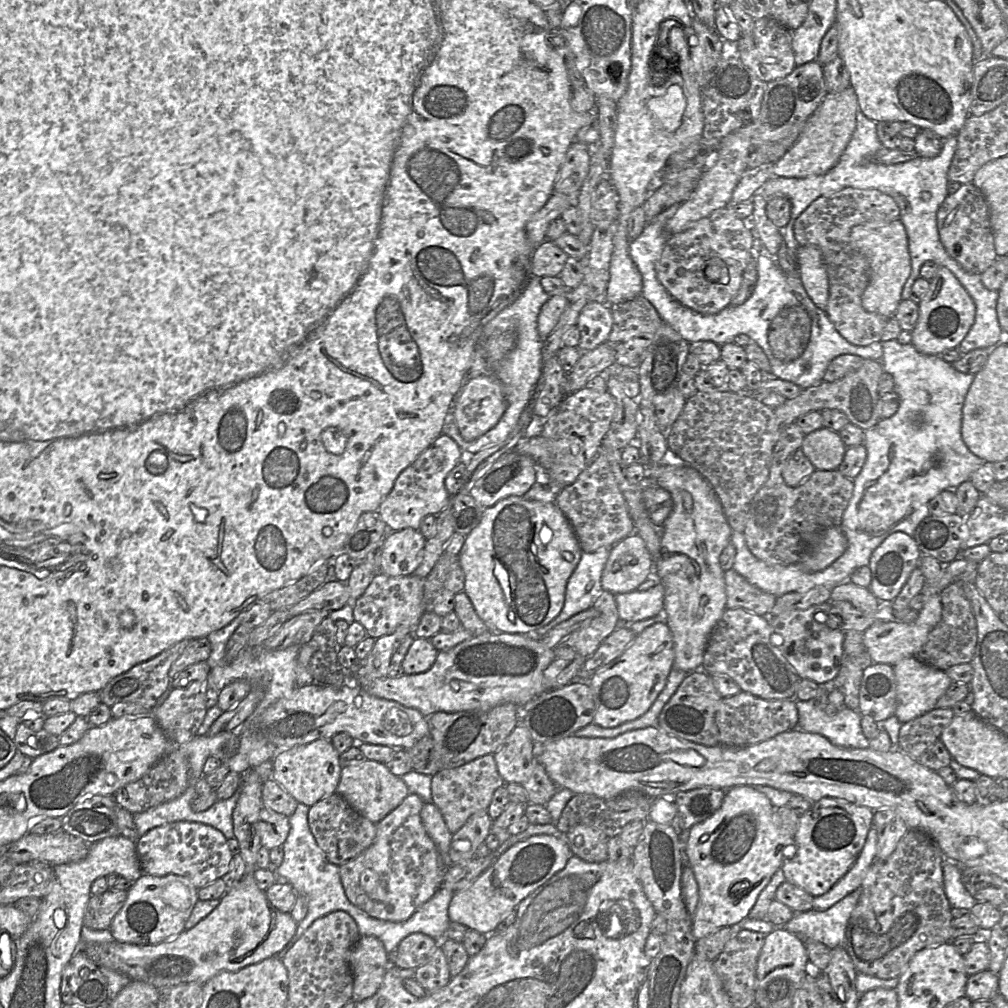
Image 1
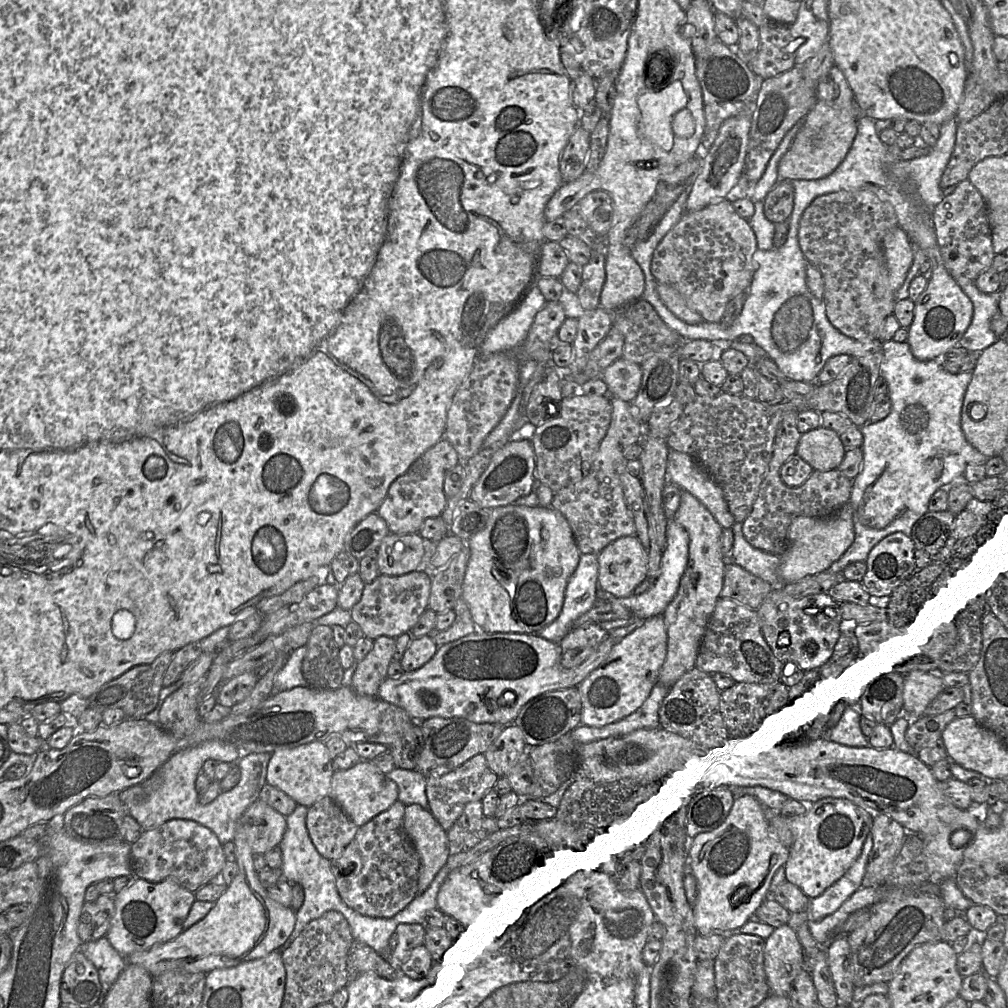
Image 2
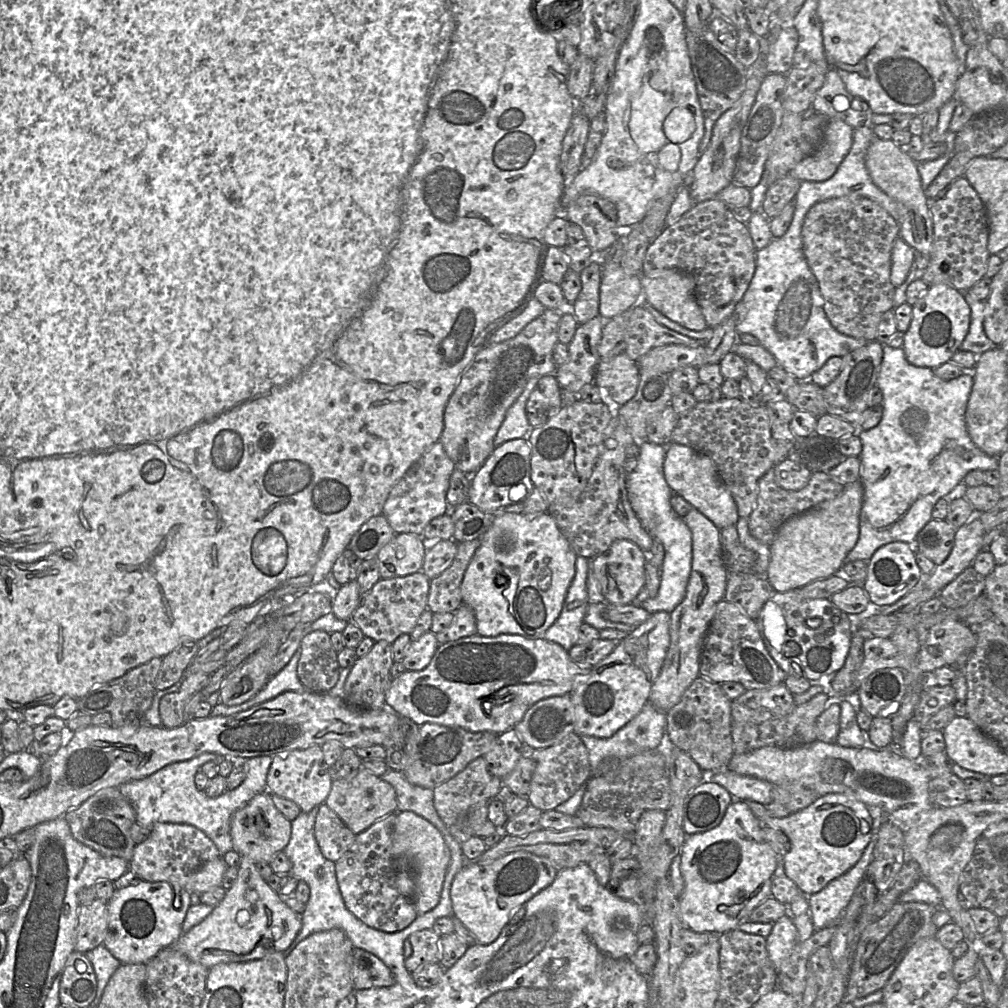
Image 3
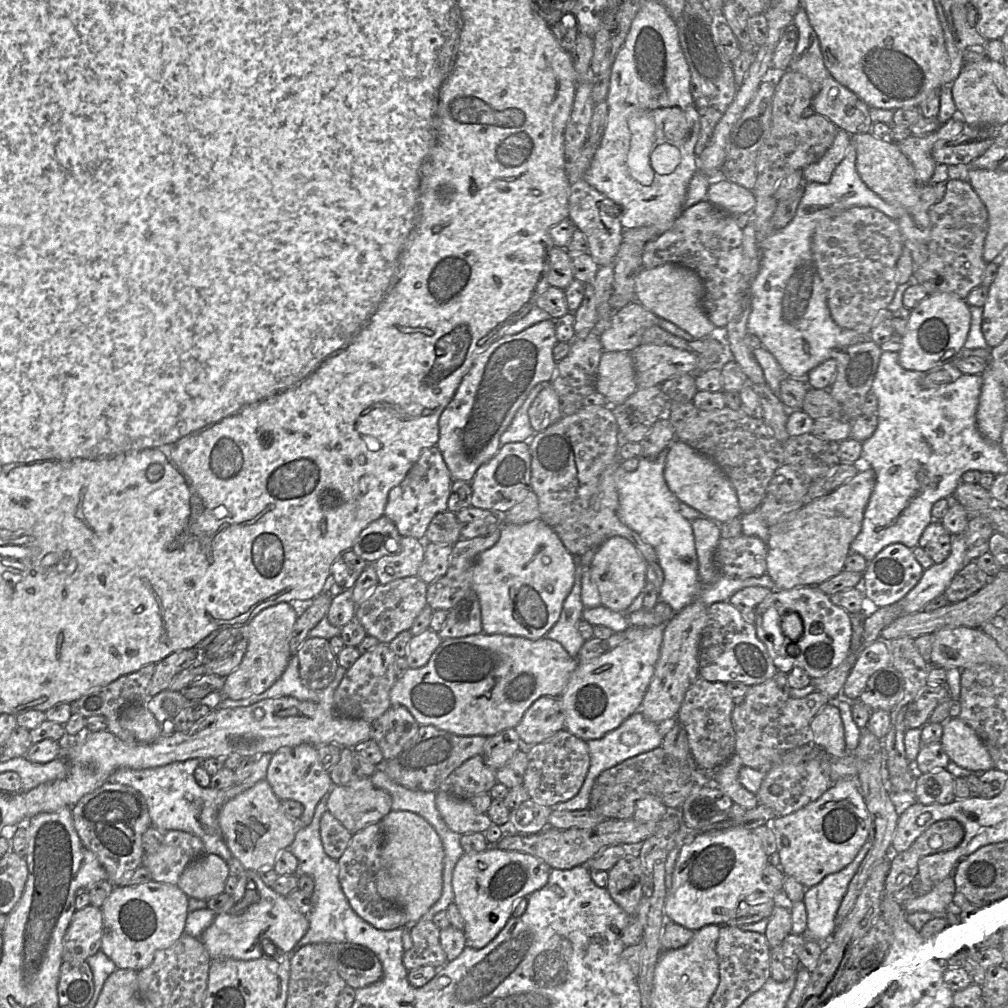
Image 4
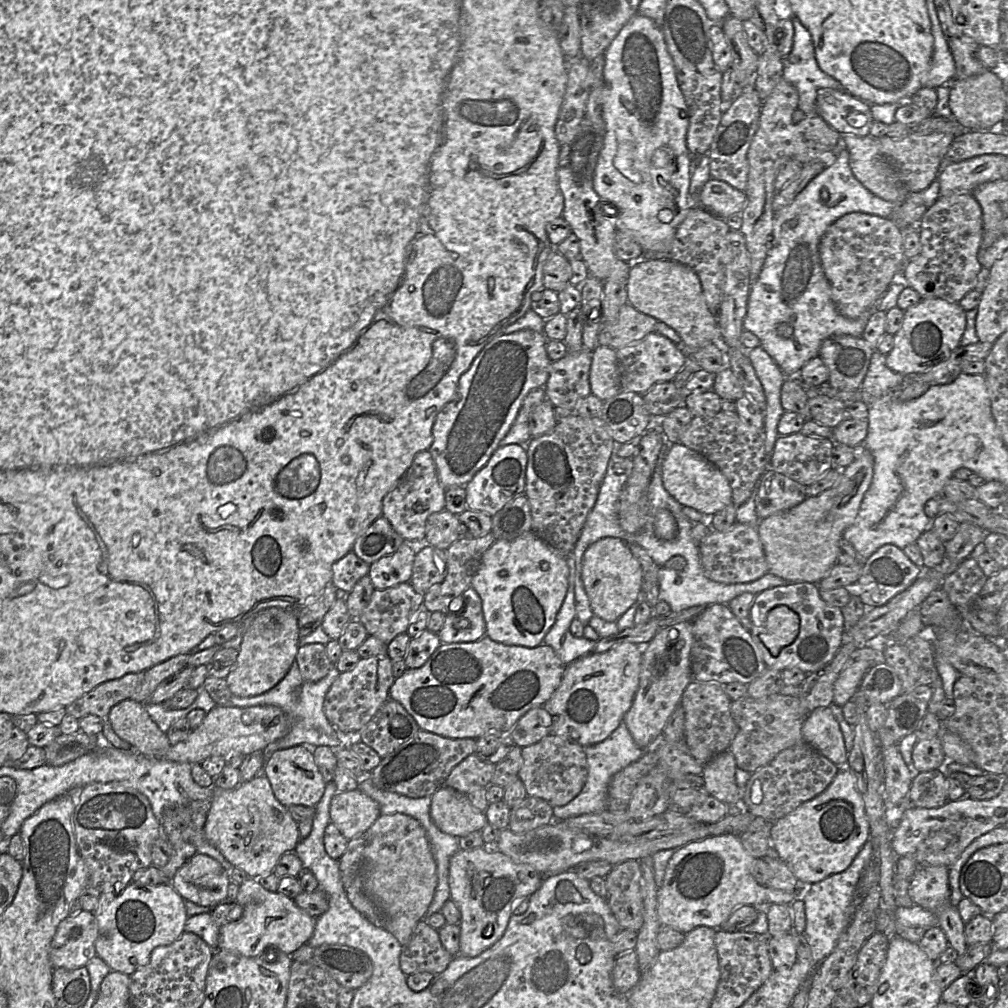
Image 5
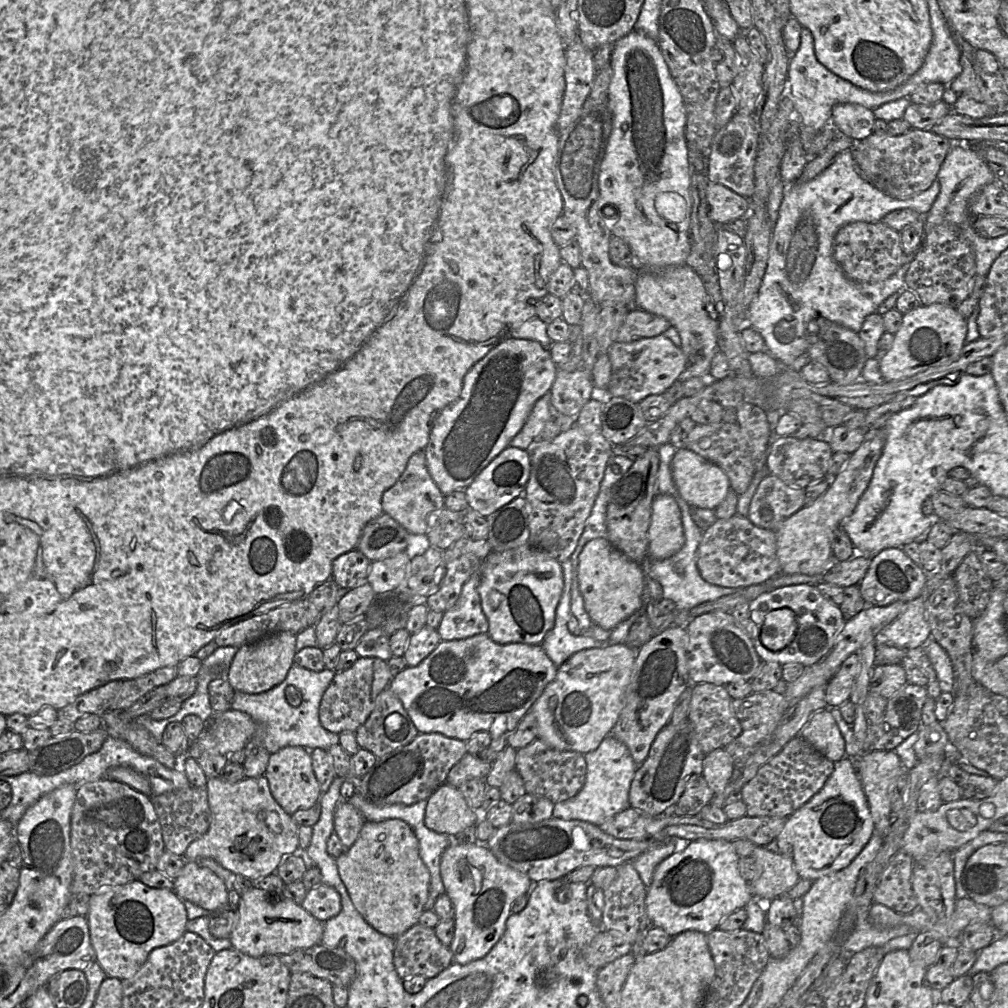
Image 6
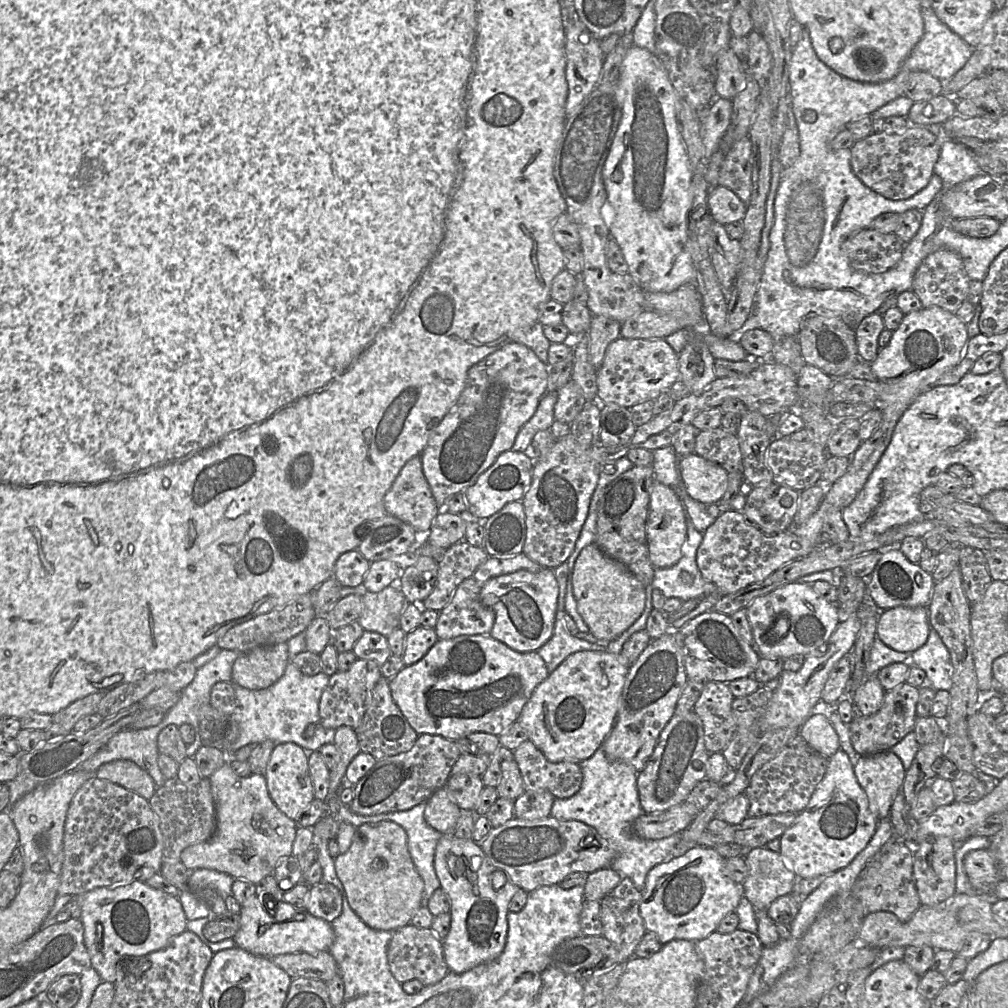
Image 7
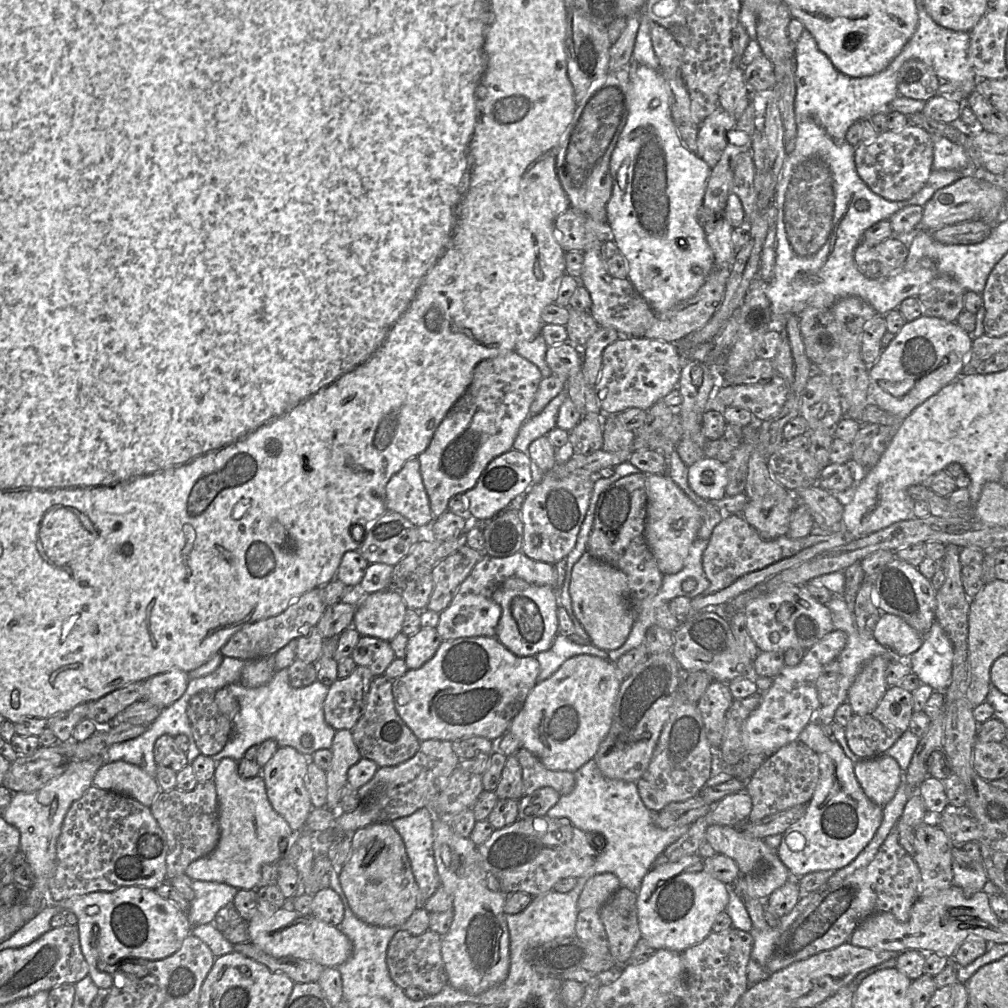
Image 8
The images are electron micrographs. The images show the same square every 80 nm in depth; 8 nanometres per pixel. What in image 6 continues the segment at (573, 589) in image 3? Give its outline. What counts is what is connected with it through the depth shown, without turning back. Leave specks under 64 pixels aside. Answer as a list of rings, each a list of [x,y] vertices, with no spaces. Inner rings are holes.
[[[564,560],[561,563],[563,569],[564,589],[556,610],[555,624],[541,643],[544,651],[559,667],[574,653],[585,649],[602,647],[602,643],[594,638],[584,635],[573,635],[568,629],[568,621],[571,612],[571,586],[572,586],[572,561]]]

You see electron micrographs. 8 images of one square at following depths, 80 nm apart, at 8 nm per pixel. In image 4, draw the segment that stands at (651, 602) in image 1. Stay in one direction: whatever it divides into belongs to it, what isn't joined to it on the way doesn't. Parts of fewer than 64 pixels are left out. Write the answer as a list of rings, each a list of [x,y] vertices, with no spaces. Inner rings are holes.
[[[664,449],[655,459],[640,457],[637,470],[627,472],[621,466],[616,472],[616,486],[619,495],[618,517],[622,523],[637,532],[650,544],[664,573],[664,582],[660,590],[661,602],[671,606],[675,613],[680,612],[695,599],[700,599],[708,607],[717,602],[729,601],[738,591],[746,587],[762,586],[777,590],[772,578],[767,574],[746,579],[720,576],[712,585],[700,584],[698,557],[695,548],[691,522],[679,512],[680,501],[669,489],[665,478],[665,461],[668,449]]]

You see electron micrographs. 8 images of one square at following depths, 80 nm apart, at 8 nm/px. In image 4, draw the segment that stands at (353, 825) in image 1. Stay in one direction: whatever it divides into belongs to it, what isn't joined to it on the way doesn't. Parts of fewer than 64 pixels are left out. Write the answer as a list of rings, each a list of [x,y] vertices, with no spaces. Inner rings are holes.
[[[328,810],[321,817],[320,834],[325,853],[335,860],[340,859],[353,836]]]

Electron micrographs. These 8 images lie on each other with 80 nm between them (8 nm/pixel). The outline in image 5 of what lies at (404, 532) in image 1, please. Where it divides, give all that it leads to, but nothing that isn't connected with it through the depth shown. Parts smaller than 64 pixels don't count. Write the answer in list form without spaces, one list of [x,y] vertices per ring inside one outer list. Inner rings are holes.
[[[404,541],[399,549],[370,564],[369,577],[375,589],[382,590],[409,582],[417,546]]]

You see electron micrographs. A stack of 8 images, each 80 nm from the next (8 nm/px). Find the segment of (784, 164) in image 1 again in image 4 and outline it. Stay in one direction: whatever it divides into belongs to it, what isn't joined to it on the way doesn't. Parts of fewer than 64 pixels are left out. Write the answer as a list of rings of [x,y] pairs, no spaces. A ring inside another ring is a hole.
[[[838,129],[834,141],[825,154],[815,163],[802,169],[802,176],[806,182],[827,183],[831,179],[834,169],[845,157],[851,135],[845,130]]]

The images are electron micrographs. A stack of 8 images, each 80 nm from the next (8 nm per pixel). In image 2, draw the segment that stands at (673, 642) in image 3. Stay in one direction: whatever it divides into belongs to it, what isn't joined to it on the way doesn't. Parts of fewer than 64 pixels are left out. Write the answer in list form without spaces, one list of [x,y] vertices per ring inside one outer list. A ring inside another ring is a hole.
[[[682,490],[680,498],[680,506],[674,521],[688,533],[689,558],[677,594],[663,613],[668,647],[667,656],[659,675],[659,683],[669,688],[697,667],[697,658],[708,623],[717,602],[721,599],[726,567],[721,551],[723,527],[692,494]]]

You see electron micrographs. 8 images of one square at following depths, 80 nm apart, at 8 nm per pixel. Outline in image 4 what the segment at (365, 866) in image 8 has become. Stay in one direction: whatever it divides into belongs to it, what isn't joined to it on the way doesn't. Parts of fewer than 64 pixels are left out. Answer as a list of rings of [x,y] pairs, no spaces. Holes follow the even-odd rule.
[[[391,811],[382,819],[381,826],[384,840],[380,852],[380,869],[376,874],[376,887],[383,899],[397,905],[406,913],[408,922],[407,926],[404,927],[402,946],[404,951],[408,951],[413,946],[410,929],[418,923],[442,895],[444,848],[433,826],[414,812]]]

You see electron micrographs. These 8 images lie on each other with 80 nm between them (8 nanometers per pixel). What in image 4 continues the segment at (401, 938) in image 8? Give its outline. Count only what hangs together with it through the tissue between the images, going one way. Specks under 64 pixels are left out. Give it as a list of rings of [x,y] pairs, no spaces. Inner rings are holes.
[[[418,921],[410,929],[413,946],[404,952],[403,965],[408,972],[424,966],[437,969],[447,964],[446,954],[440,944],[440,931],[432,921]]]

